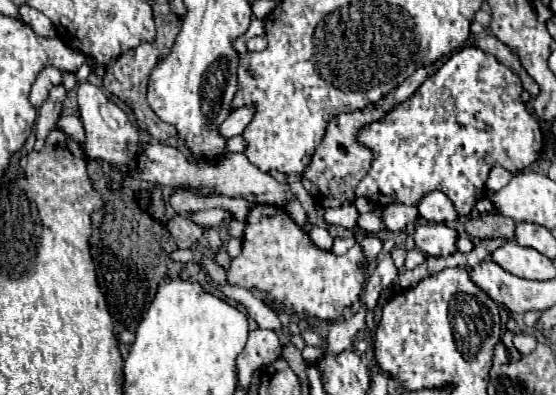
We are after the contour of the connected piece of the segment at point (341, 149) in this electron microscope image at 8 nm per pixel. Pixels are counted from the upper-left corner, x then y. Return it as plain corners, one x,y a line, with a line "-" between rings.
368,108
368,110
356,110
352,114
340,114
328,124
326,134
322,142
318,144
308,170
302,174
304,188
320,206
336,208
336,206
348,206
354,202
356,198
354,188
368,174
372,164
372,152
356,142
356,134
360,126
366,126
368,122
374,122
380,118
384,118
382,110

